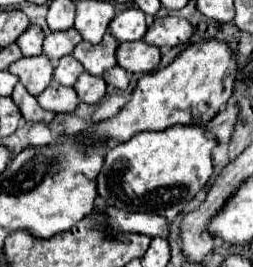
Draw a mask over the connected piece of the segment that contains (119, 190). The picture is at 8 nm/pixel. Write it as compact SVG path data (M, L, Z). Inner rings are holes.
M170 126L162 132L144 132L136 134L128 142L112 146L106 154L104 168L98 176L98 194L114 208L134 210L134 212L156 212L170 220L178 216L186 204L206 186L214 172L212 148L218 146L218 140L206 132L204 126Z

